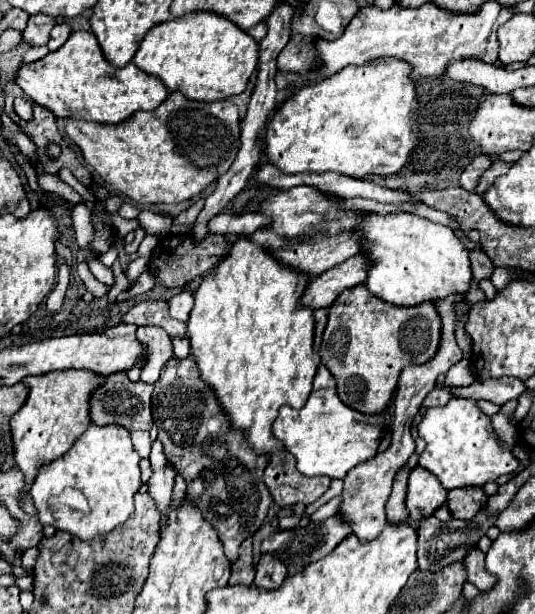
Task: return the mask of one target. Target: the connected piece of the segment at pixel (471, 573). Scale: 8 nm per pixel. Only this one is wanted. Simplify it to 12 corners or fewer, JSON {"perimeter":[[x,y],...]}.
{"perimeter":[[474,548],[462,562],[468,582],[490,590],[496,576],[484,568],[484,552]]}

